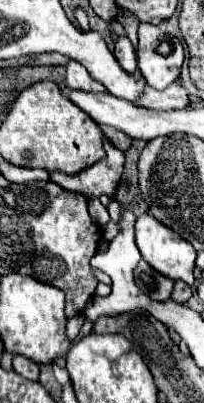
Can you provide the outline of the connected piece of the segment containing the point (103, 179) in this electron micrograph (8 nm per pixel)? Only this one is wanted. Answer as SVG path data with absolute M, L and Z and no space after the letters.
M105 138L105 148L107 148L105 160L73 176L63 174L63 172L51 172L51 182L67 190L83 192L88 198L101 195L111 196L119 186L119 176L123 172L125 154L119 152L119 148L115 148L107 138Z

